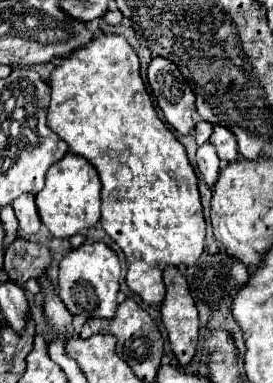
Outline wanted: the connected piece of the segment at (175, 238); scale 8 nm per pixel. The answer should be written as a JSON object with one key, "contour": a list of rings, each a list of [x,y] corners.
{"contour":[[[99,34],[91,44],[75,54],[63,58],[63,64],[55,68],[51,76],[51,104],[49,104],[49,126],[69,144],[73,154],[87,158],[99,172],[103,190],[101,224],[103,230],[119,244],[127,262],[127,286],[137,292],[145,304],[161,306],[161,318],[169,332],[173,354],[181,366],[189,366],[199,336],[199,314],[189,294],[187,280],[179,270],[167,266],[193,266],[205,244],[205,218],[197,190],[197,176],[187,158],[185,148],[175,134],[159,120],[151,96],[139,76],[139,58],[123,36]]]}

